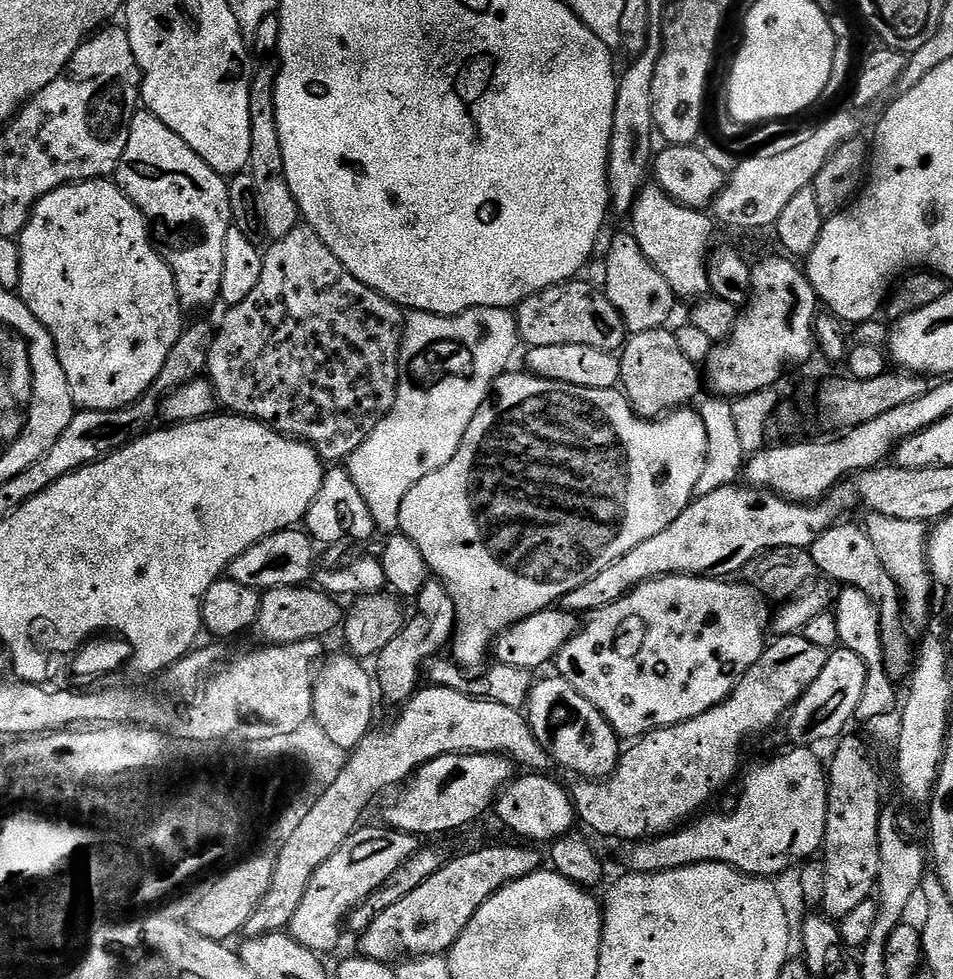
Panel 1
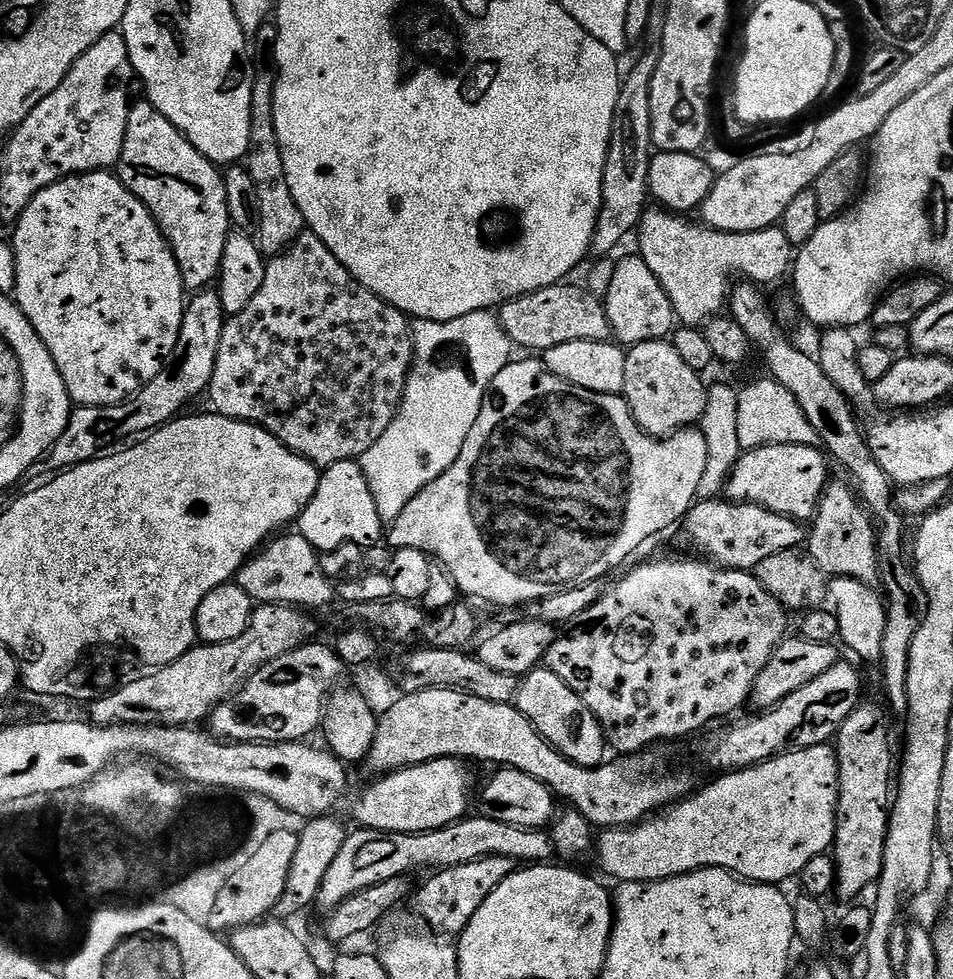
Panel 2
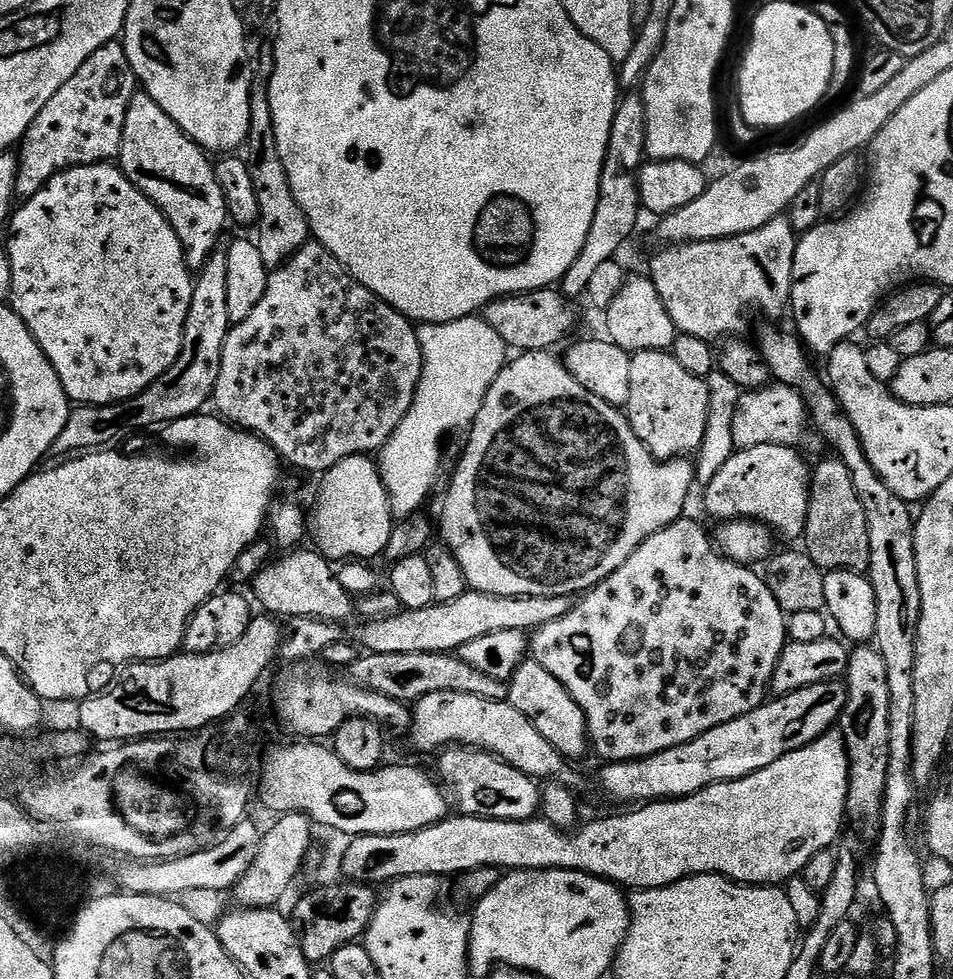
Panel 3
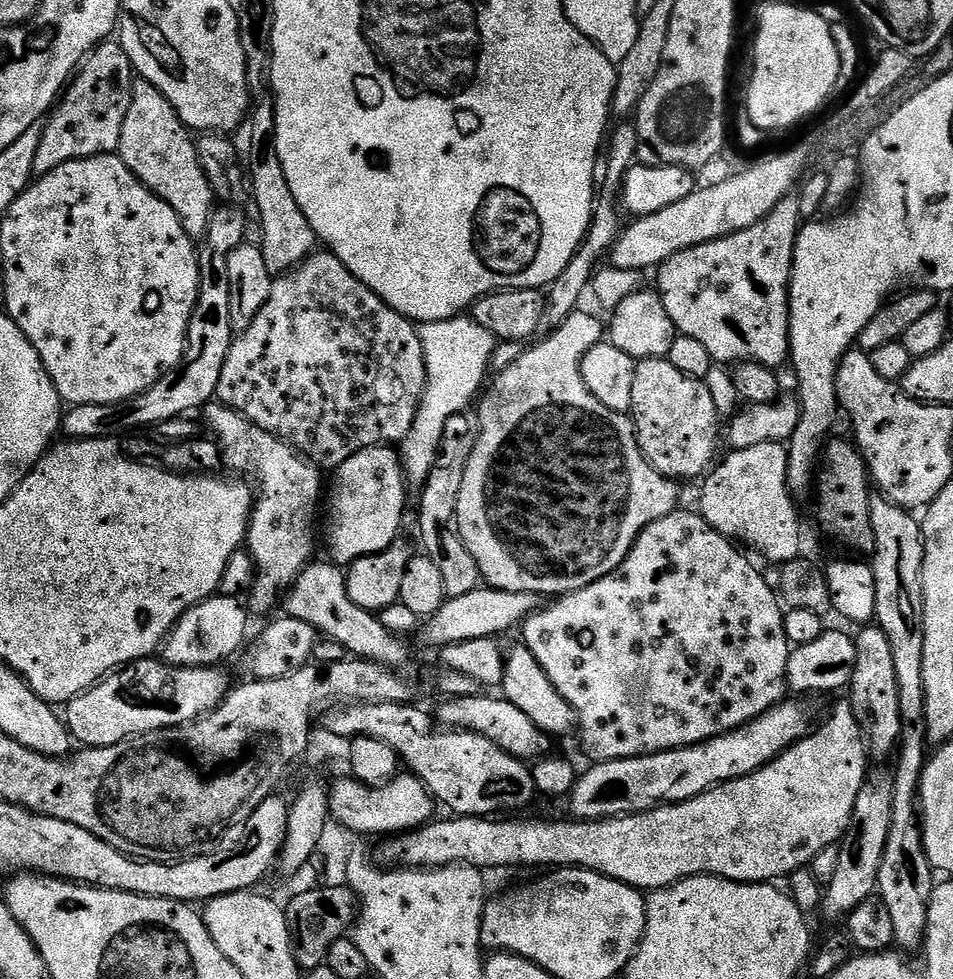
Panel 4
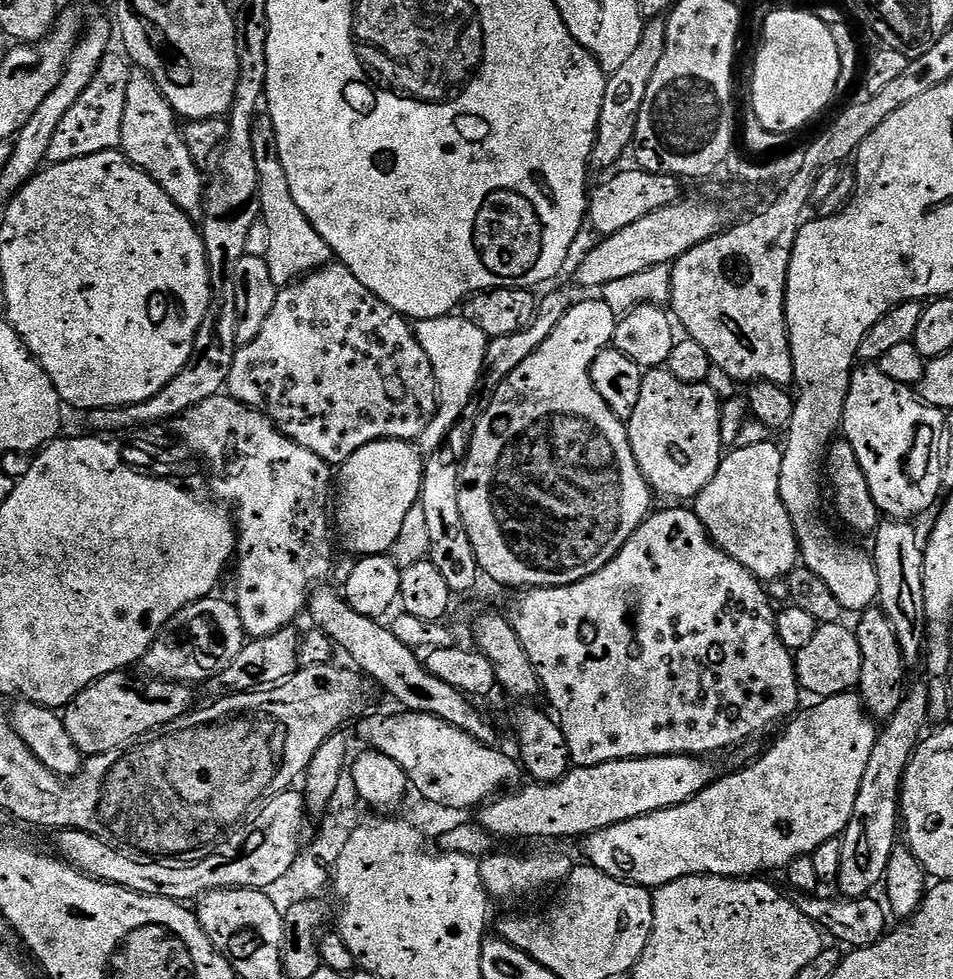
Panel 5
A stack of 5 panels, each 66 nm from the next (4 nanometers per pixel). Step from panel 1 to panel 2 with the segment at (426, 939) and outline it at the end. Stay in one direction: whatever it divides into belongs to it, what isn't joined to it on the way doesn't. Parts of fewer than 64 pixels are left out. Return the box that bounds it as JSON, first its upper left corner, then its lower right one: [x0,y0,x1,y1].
[416,856,514,938]

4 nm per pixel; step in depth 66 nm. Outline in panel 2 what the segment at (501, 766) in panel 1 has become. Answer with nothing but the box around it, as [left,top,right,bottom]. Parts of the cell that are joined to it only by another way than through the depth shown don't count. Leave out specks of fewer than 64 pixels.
[352,758,472,832]

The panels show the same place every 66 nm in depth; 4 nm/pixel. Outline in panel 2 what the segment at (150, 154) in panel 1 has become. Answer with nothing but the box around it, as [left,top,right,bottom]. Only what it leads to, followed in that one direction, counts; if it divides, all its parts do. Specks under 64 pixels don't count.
[118,102,233,290]

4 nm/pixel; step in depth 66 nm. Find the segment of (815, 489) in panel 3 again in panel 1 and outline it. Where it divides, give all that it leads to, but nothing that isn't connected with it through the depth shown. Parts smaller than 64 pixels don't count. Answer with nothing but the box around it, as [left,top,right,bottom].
[811,522,914,682]

